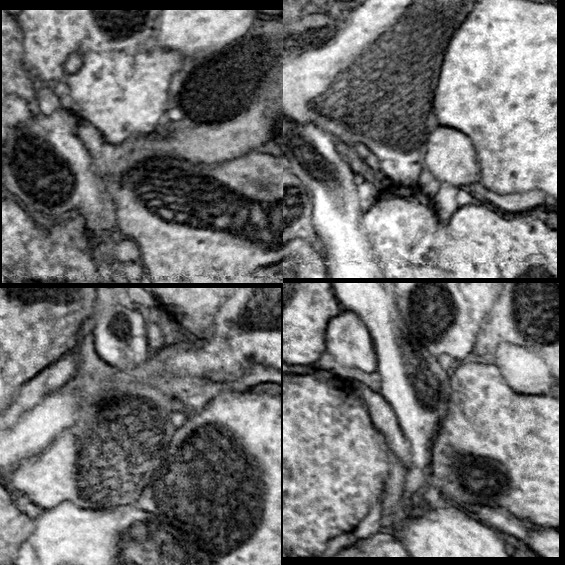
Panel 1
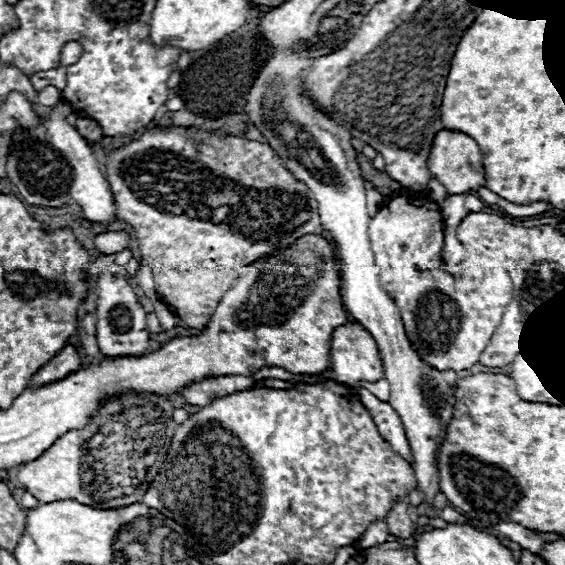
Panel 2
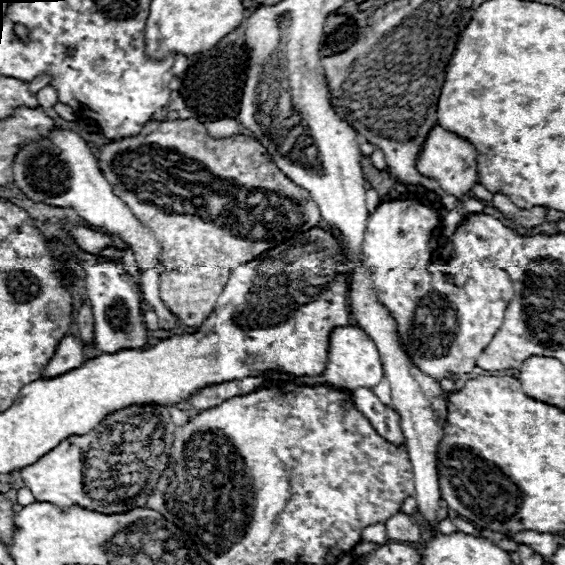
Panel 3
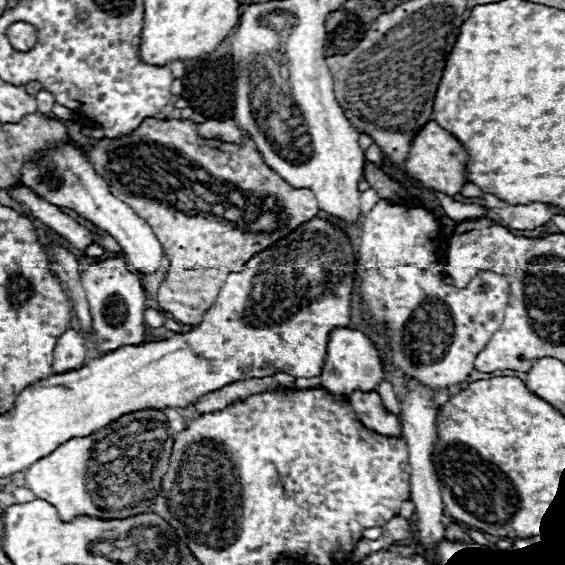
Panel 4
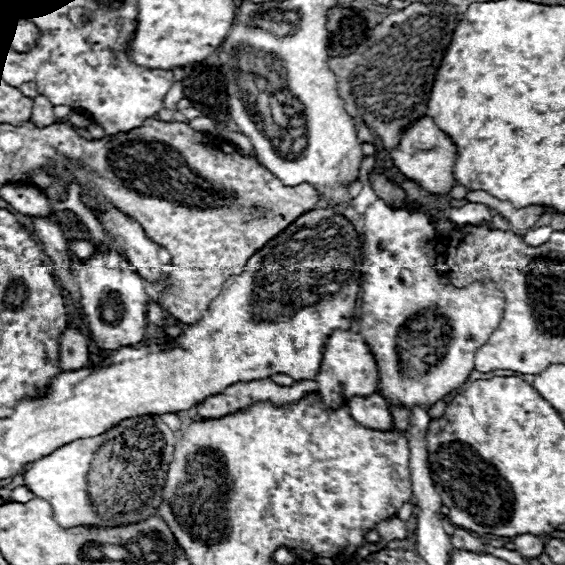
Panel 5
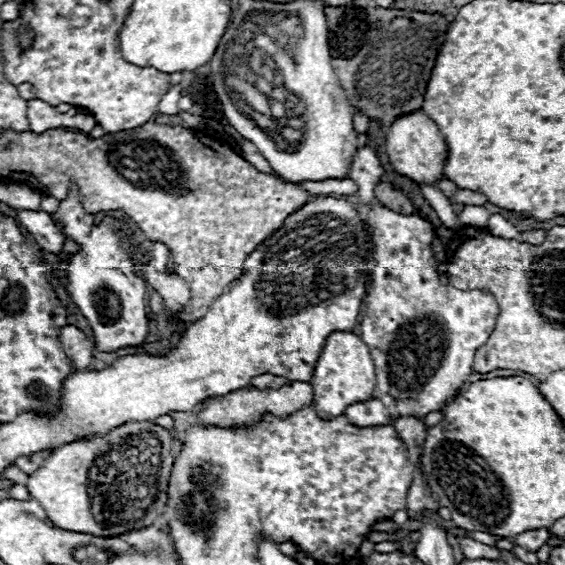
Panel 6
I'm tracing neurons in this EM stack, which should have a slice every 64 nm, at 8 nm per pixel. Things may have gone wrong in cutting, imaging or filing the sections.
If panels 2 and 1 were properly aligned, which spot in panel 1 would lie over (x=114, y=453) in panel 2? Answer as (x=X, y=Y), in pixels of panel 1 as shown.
(x=112, y=458)

